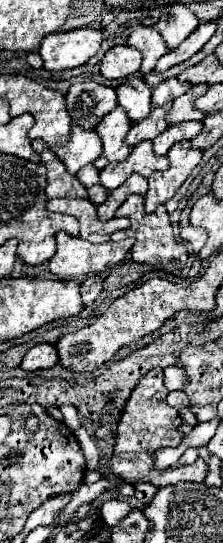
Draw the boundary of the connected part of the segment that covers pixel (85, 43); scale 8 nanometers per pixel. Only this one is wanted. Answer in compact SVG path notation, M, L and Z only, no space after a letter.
M83 27L67 33L53 33L41 41L39 55L47 71L65 71L85 65L101 47L103 33Z

